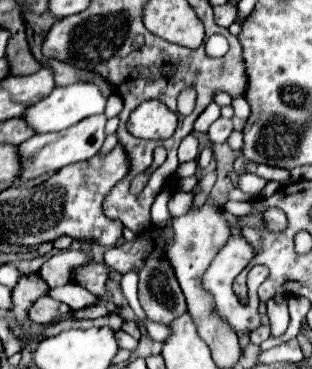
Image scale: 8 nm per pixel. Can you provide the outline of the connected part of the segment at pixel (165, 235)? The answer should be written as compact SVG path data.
M175 193L169 199L169 219L163 225L151 225L149 229L145 229L145 233L137 235L133 241L125 241L121 247L109 247L105 251L105 265L121 275L135 271L139 275L139 303L145 309L145 315L151 321L159 321L169 325L175 317L183 315L187 311L187 303L183 297L183 291L175 279L175 271L173 265L167 259L167 247L171 243L173 237L173 229L171 229L171 219L185 215L193 205L193 193Z

